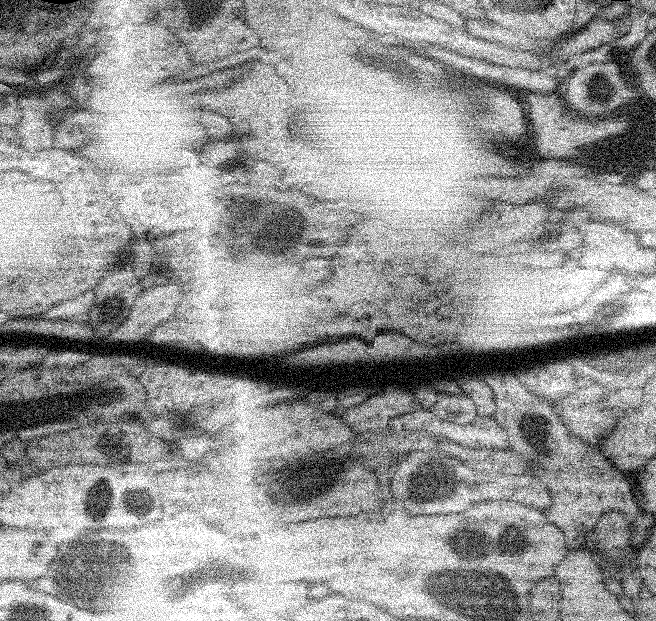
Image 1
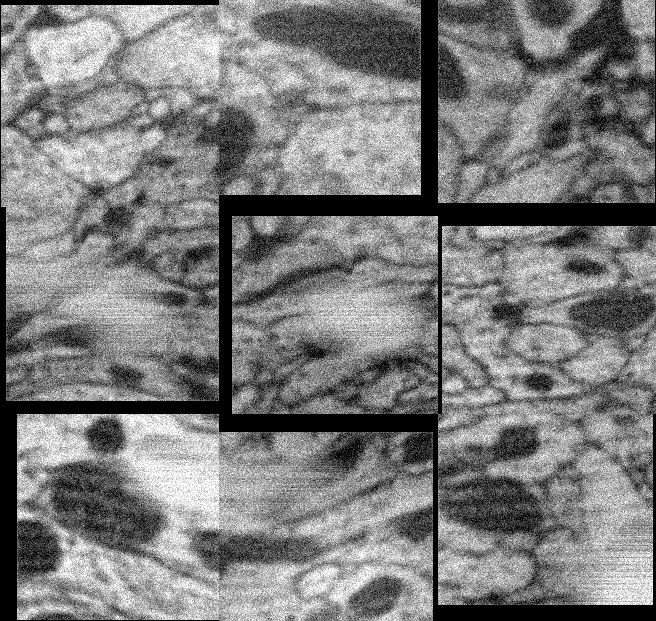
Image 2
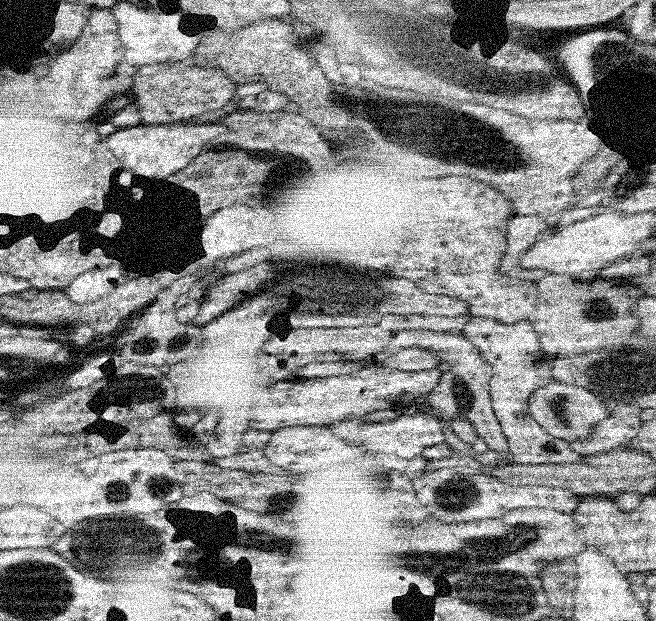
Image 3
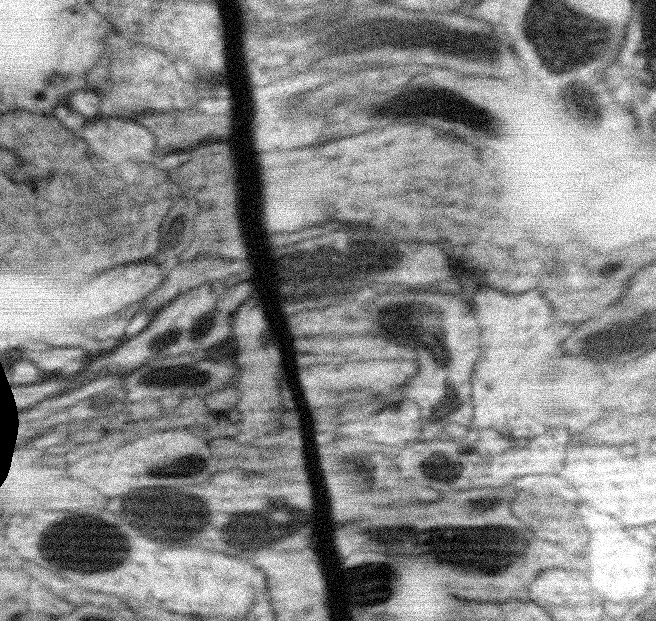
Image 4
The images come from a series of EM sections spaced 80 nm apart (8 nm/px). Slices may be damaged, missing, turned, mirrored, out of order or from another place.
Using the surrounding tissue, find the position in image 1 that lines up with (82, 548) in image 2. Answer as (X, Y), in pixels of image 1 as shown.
(80, 620)

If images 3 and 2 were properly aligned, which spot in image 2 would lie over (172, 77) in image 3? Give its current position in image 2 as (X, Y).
(88, 88)

